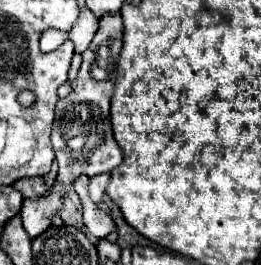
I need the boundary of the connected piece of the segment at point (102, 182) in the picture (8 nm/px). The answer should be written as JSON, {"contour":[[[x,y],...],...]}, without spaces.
{"contour":[[[98,174],[90,178],[90,186],[88,186],[88,194],[92,198],[92,202],[102,202],[102,196],[106,192],[106,186],[110,182],[110,174]]]}

